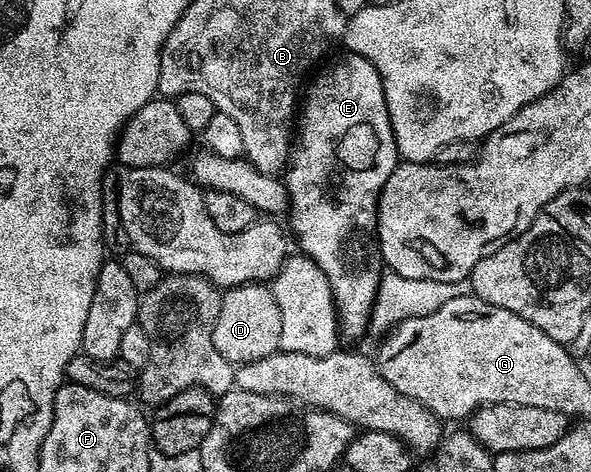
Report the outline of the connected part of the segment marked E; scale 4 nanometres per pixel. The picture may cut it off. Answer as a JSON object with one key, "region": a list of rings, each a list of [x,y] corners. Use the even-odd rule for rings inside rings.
{"region":[[[347,53],[346,58],[330,66],[314,83],[309,83],[296,122],[296,141],[284,171],[288,195],[290,226],[298,237],[301,253],[314,259],[330,282],[334,293],[336,322],[346,334],[362,334],[371,325],[371,310],[380,294],[378,270],[366,255],[361,242],[362,230],[373,231],[378,217],[378,195],[400,163],[398,145],[386,111],[382,81],[374,65],[359,54]]]}

